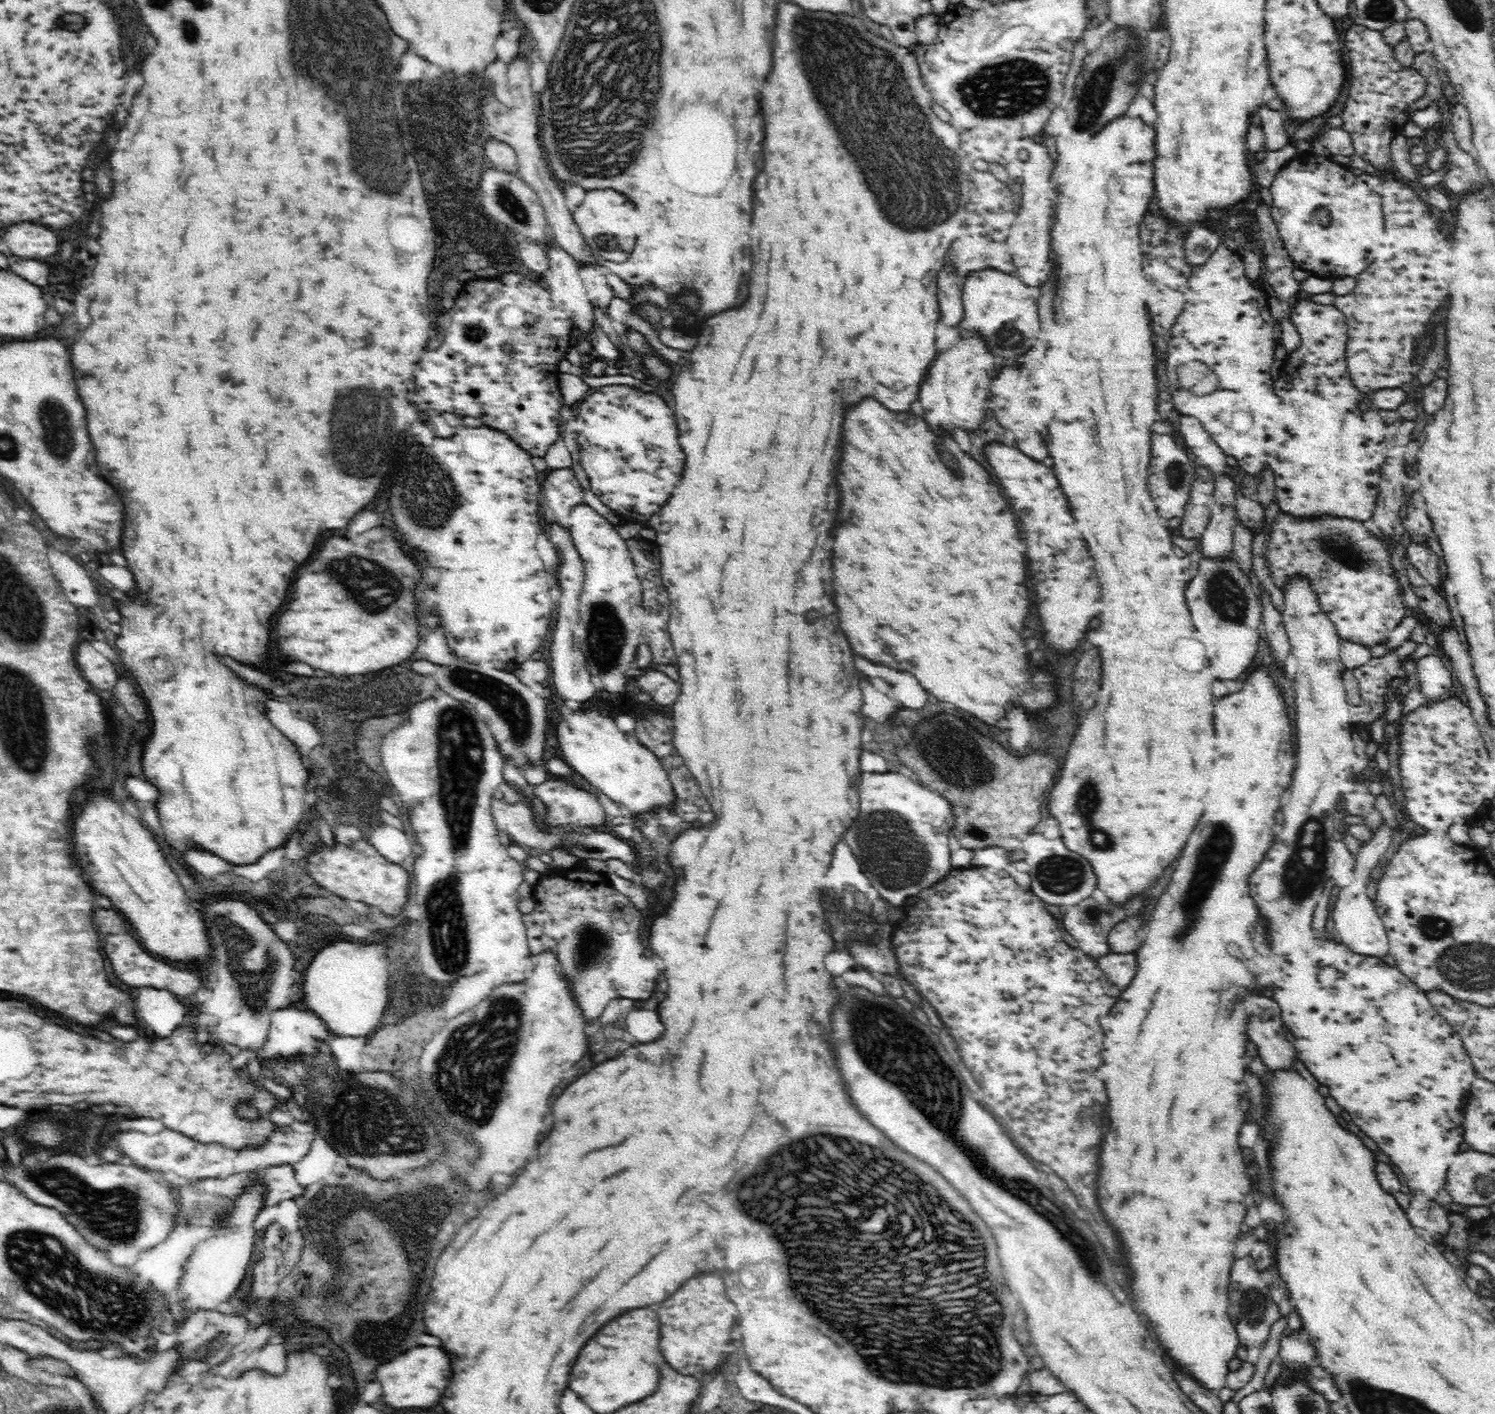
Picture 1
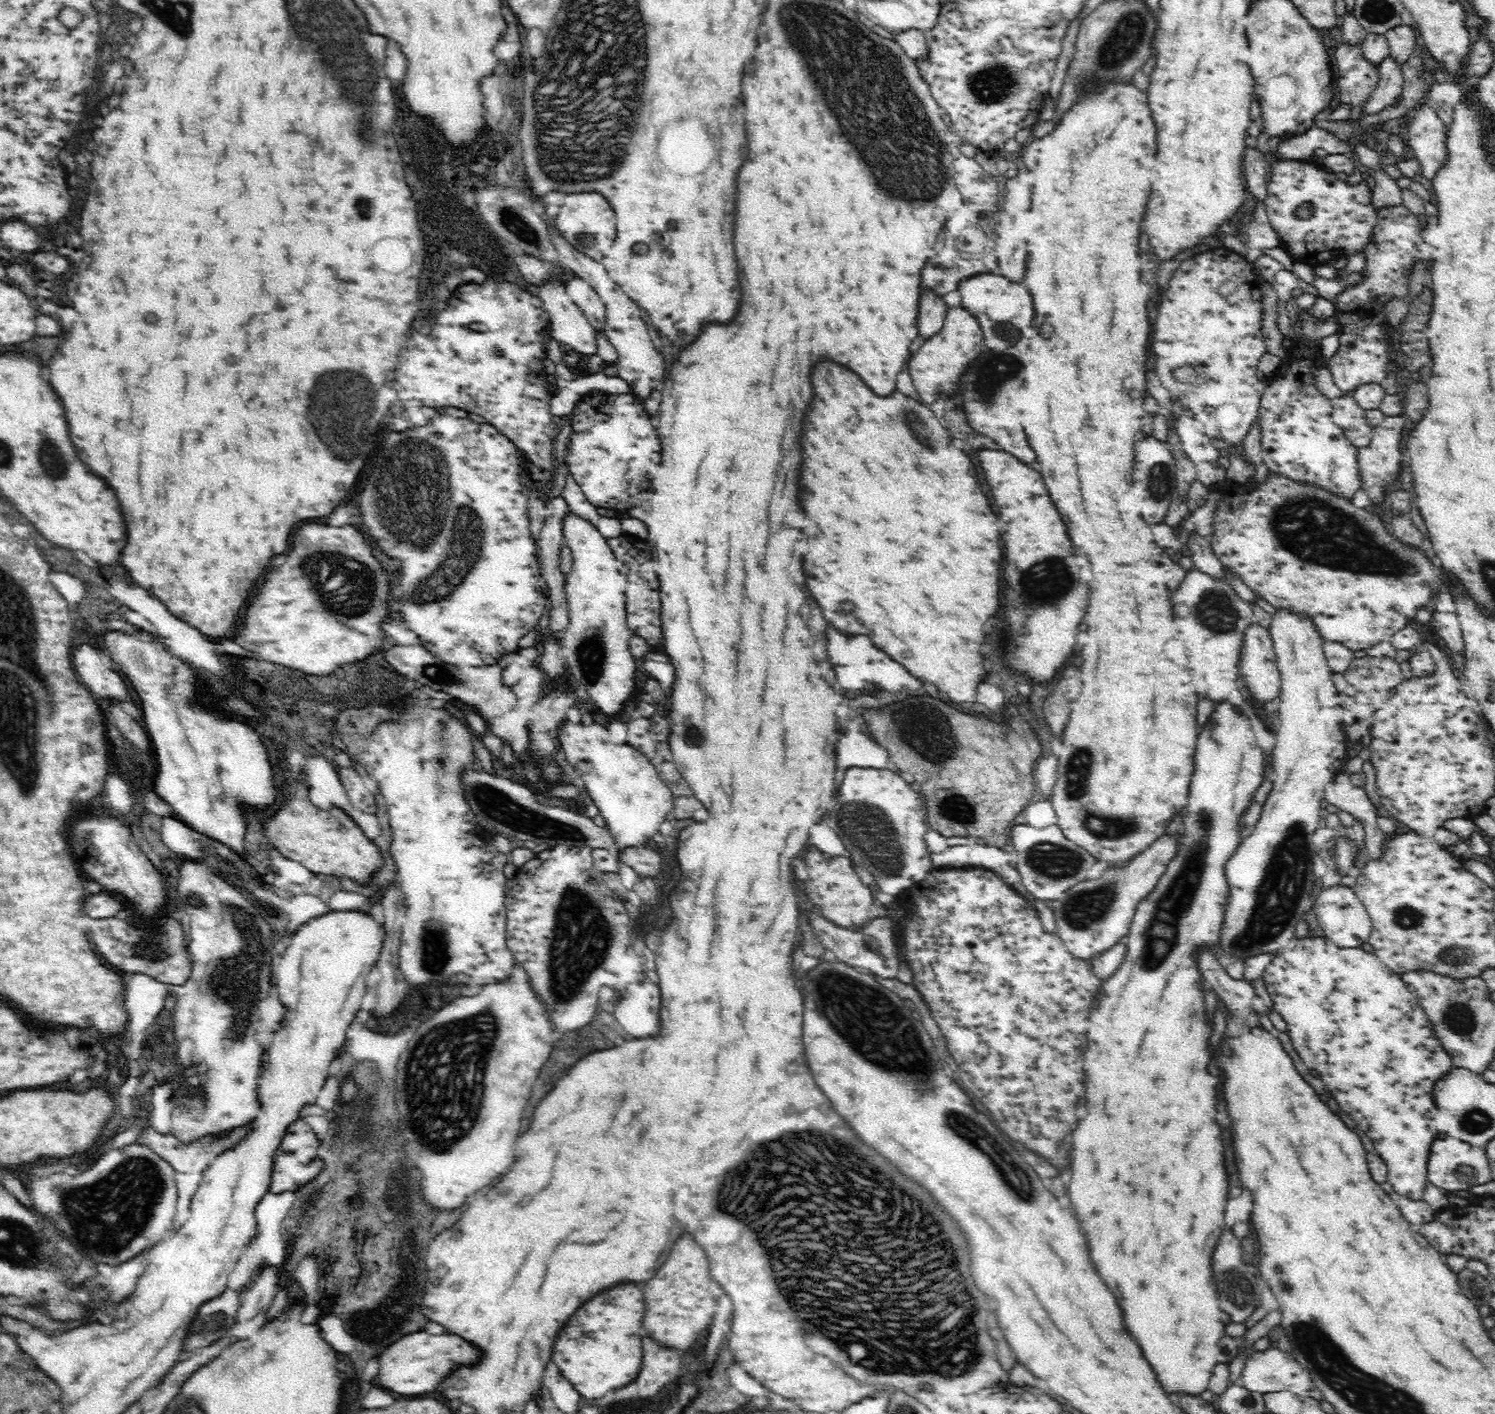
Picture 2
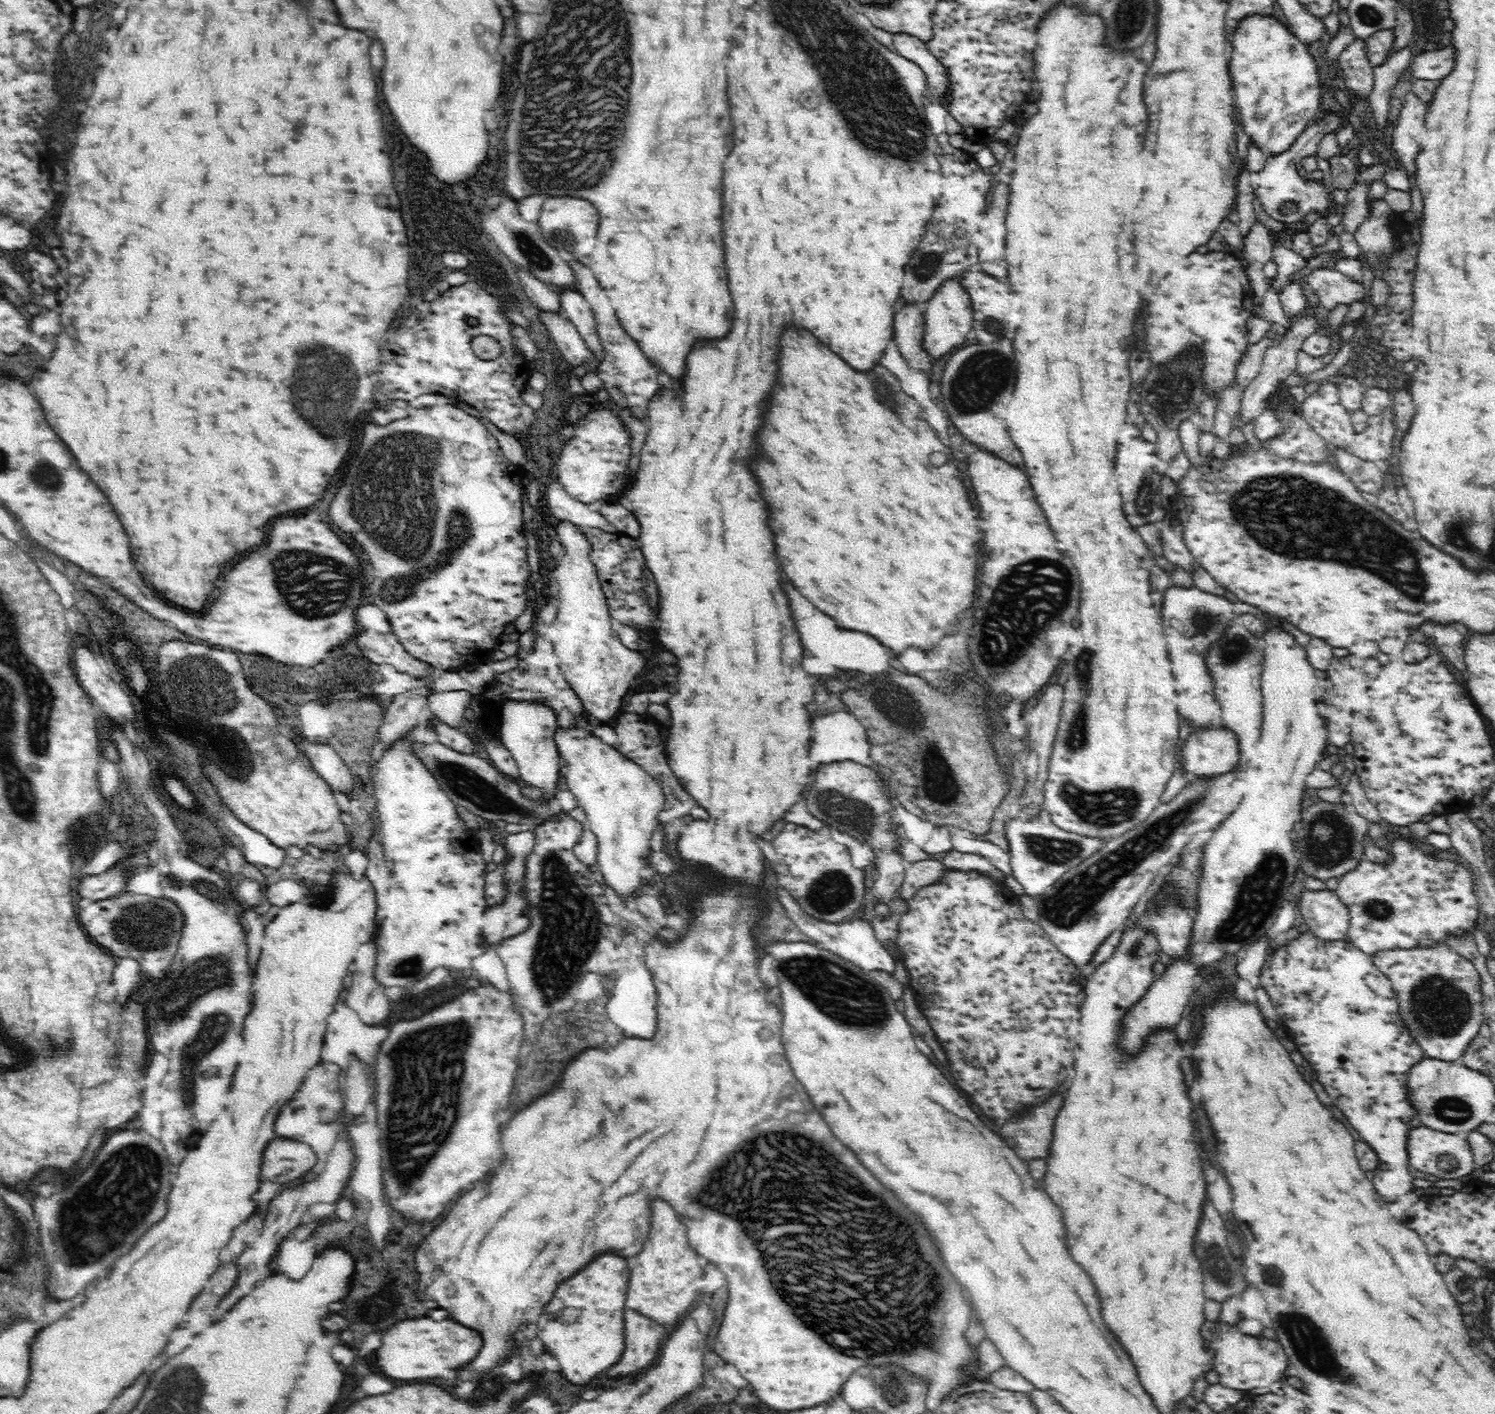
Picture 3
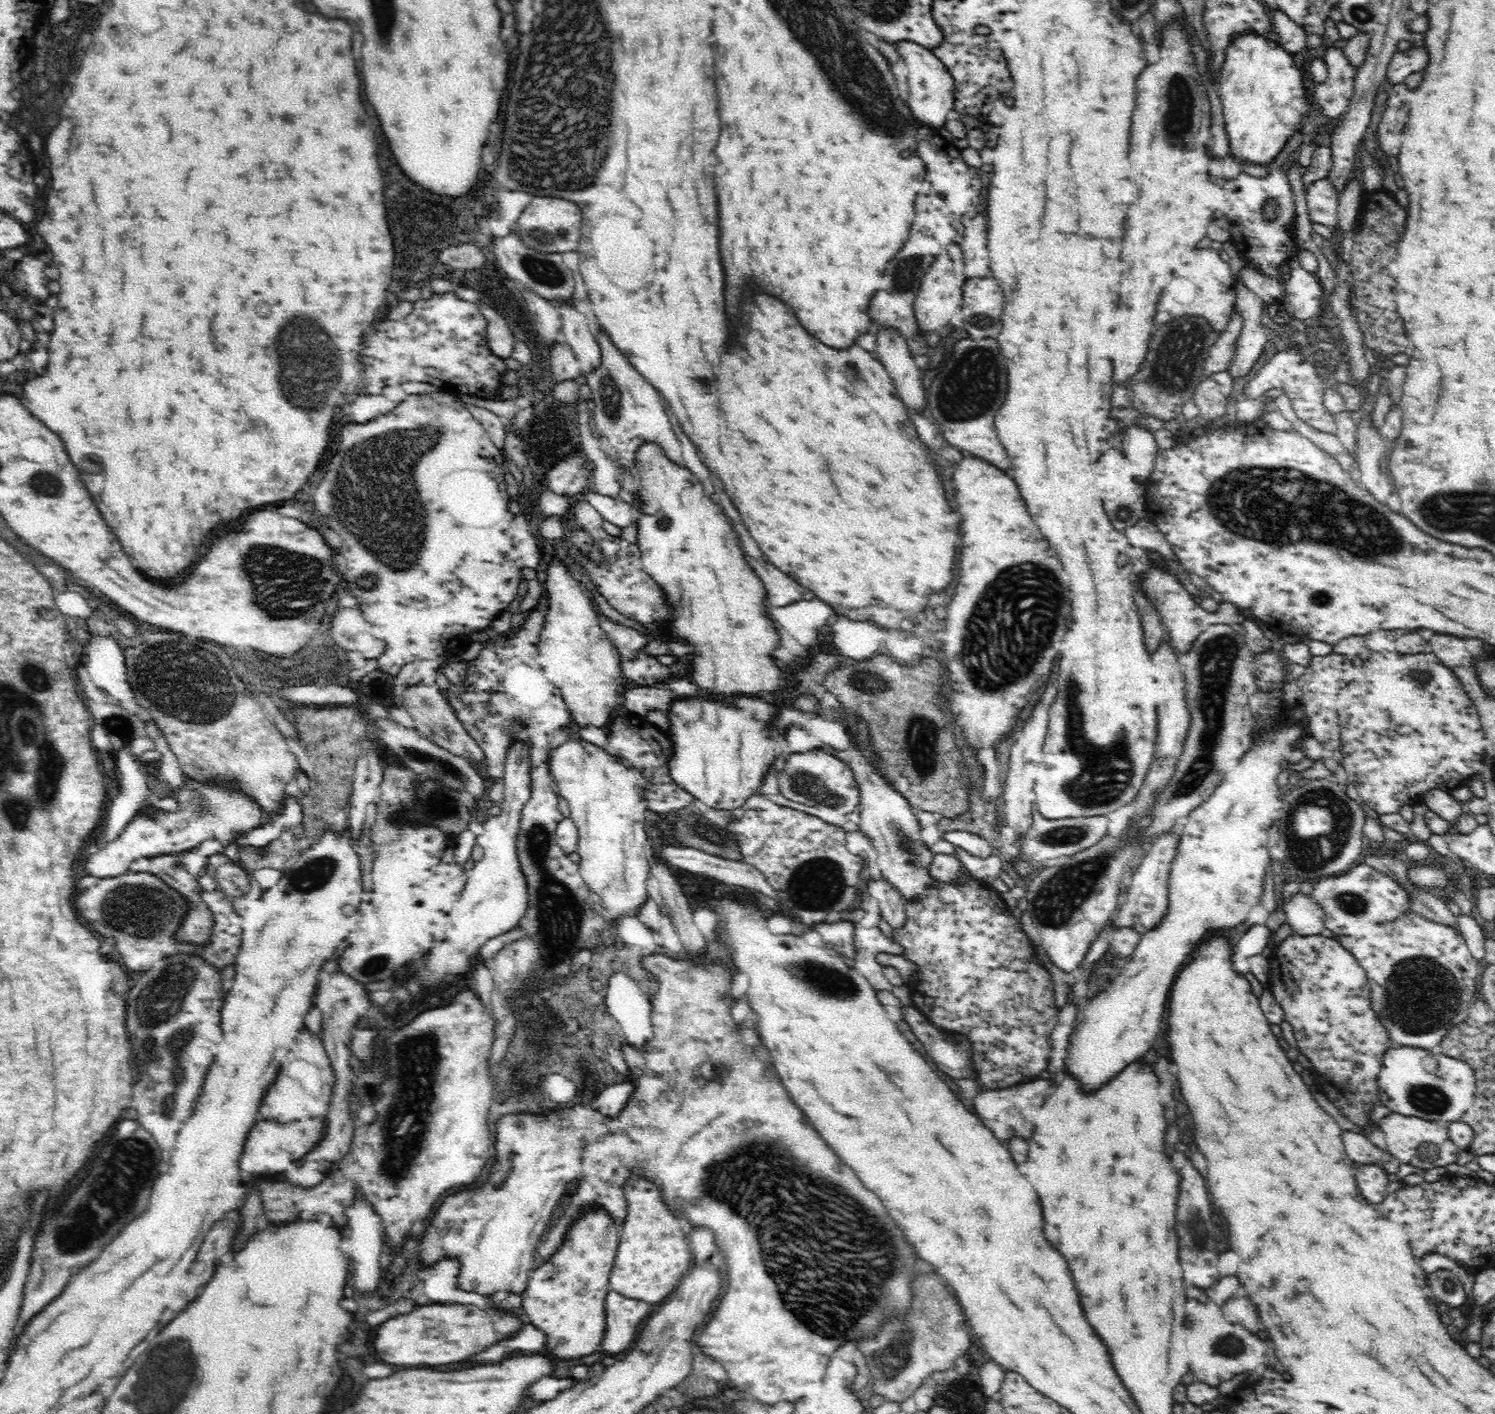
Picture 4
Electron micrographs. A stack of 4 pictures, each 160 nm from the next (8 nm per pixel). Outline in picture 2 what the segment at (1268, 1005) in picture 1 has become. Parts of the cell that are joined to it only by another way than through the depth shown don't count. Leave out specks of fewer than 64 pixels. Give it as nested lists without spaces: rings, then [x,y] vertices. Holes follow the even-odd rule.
[[[1210,949],[1200,951],[1197,962],[1205,982],[1218,992],[1220,1002],[1226,1002],[1228,1012],[1244,1018],[1248,1028],[1260,1028],[1260,1018],[1253,1008],[1253,999],[1257,996],[1254,987],[1246,981],[1232,979]]]

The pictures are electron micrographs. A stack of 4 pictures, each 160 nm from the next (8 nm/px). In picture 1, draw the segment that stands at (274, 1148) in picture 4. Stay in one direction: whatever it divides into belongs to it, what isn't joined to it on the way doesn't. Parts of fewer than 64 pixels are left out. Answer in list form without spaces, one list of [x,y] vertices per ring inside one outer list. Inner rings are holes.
[[[272,1166],[258,1172],[258,1178],[265,1188],[266,1198],[262,1200],[262,1209],[276,1206],[282,1200],[292,1200],[296,1196],[308,1194],[304,1187],[296,1182],[292,1166]]]

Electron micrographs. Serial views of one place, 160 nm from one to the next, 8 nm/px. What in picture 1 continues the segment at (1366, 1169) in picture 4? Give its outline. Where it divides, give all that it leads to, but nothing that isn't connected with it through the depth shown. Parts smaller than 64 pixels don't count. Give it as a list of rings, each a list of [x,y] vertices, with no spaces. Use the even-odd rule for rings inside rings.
[[[1326,938],[1316,940],[1316,950],[1306,950],[1306,952],[1302,952],[1302,956],[1294,956],[1294,964],[1298,960],[1304,960],[1306,964],[1310,964],[1308,986],[1322,984],[1322,988],[1304,988],[1304,986],[1290,984],[1288,990],[1276,988],[1274,1000],[1282,1008],[1284,1024],[1292,1030],[1292,1034],[1296,1038],[1294,1046],[1296,1046],[1300,1060],[1306,1064],[1306,1068],[1316,1076],[1316,1080],[1320,1084],[1330,1088],[1332,1098],[1338,1102],[1340,1108],[1344,1108],[1352,1116],[1354,1124],[1358,1124],[1358,1128],[1364,1132],[1364,1136],[1374,1140],[1383,1153],[1390,1158],[1391,1165],[1402,1170],[1411,1190],[1419,1197],[1434,1200],[1438,1191],[1445,1188],[1448,1165],[1451,1163],[1454,1153],[1464,1149],[1463,1132],[1459,1130],[1459,1126],[1463,1124],[1463,1111],[1460,1109],[1463,1108],[1464,1094],[1472,1088],[1472,1081],[1478,1076],[1478,1073],[1474,1072],[1475,1069],[1470,1068],[1471,1059],[1466,1056],[1466,1047],[1463,1046],[1462,1040],[1458,1040],[1458,1036],[1454,1036],[1454,1030],[1450,1024],[1438,1015],[1434,1005],[1428,1001],[1426,992],[1414,984],[1403,972],[1390,965],[1387,960],[1354,954],[1347,946],[1336,944],[1336,940],[1326,940]]]

